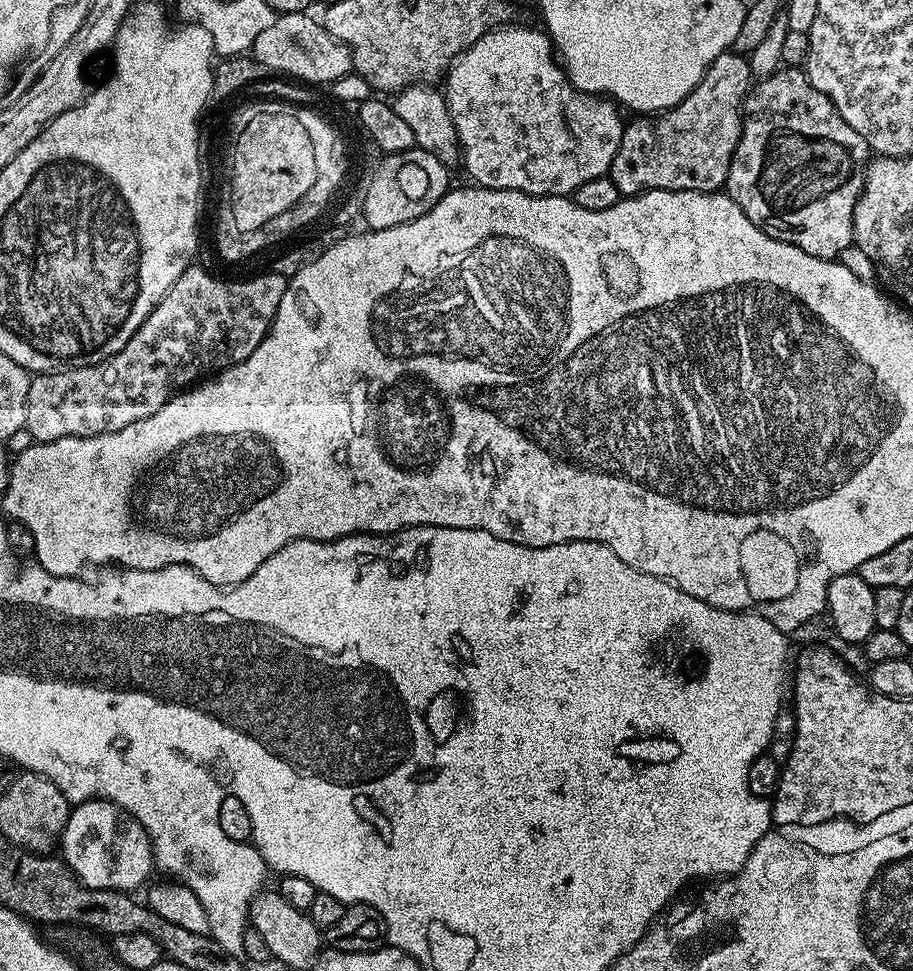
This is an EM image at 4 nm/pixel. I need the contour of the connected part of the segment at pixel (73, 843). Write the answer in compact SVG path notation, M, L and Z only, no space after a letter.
M93 798L83 801L76 816L67 817L64 837L60 840L62 859L73 876L87 888L114 888L131 893L151 872L154 857L148 833L131 812L125 812L111 800Z

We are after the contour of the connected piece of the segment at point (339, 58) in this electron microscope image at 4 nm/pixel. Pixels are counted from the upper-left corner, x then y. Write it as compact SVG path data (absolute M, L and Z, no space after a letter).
M307 11L277 15L276 20L270 22L270 27L262 30L258 38L254 38L250 56L267 68L269 73L279 74L308 86L330 86L338 78L353 71L352 49L342 41L335 40L317 17L315 20L308 15Z

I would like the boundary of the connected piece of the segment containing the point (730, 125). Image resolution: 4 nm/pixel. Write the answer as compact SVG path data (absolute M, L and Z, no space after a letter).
M729 50L708 67L702 82L678 107L629 119L610 173L621 197L639 196L651 188L721 191L728 183L732 155L744 129L744 101L753 84L748 56Z

